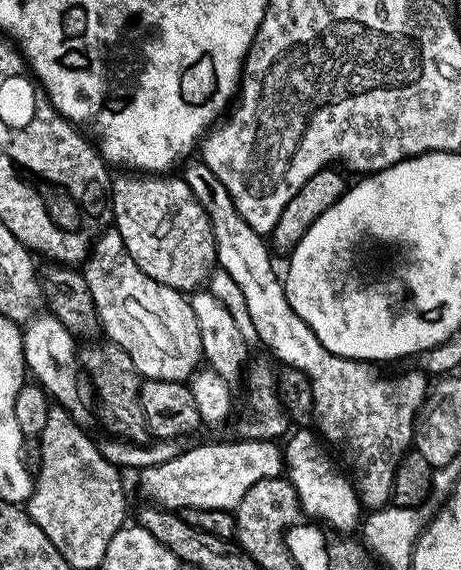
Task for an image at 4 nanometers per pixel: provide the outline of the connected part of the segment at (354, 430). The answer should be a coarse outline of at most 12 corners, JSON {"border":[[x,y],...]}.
{"border":[[201,163],[184,178],[258,341],[370,511],[391,504],[427,374],[381,377],[292,311],[267,238]]}

